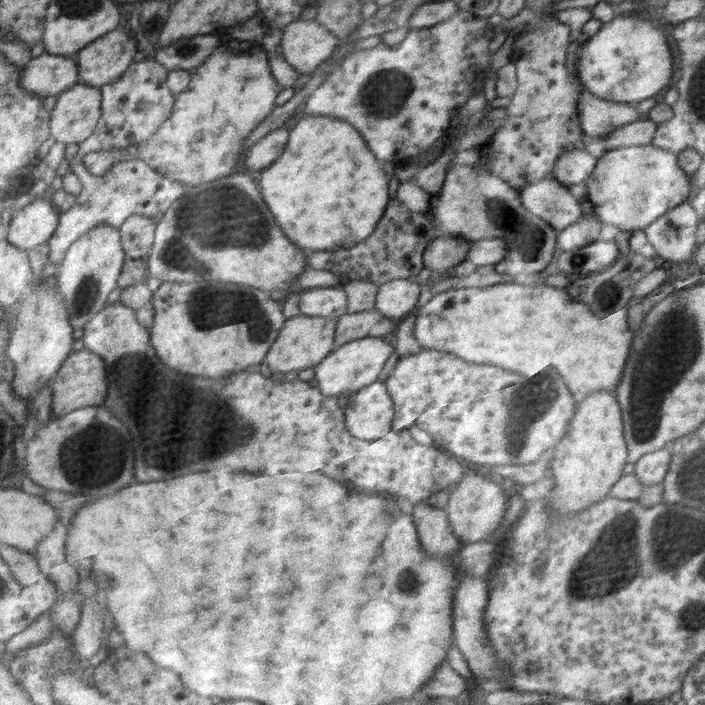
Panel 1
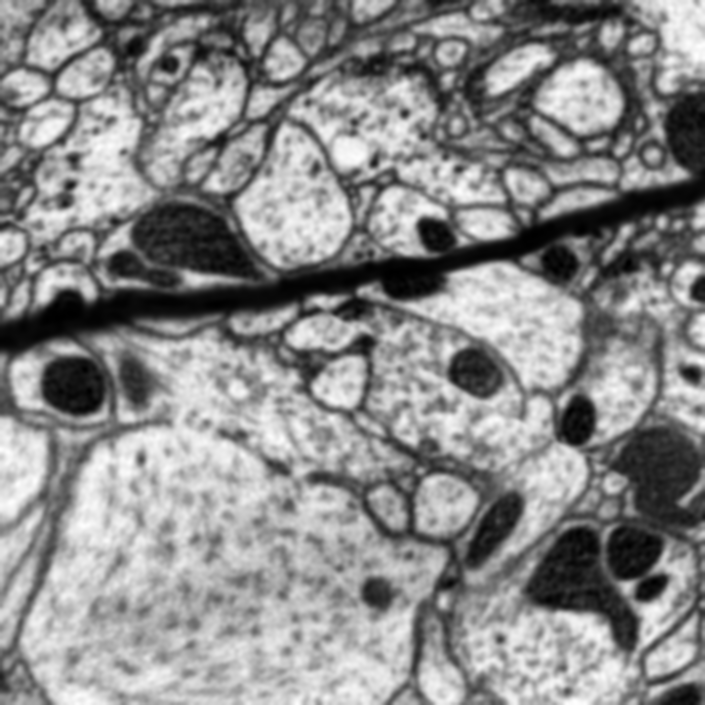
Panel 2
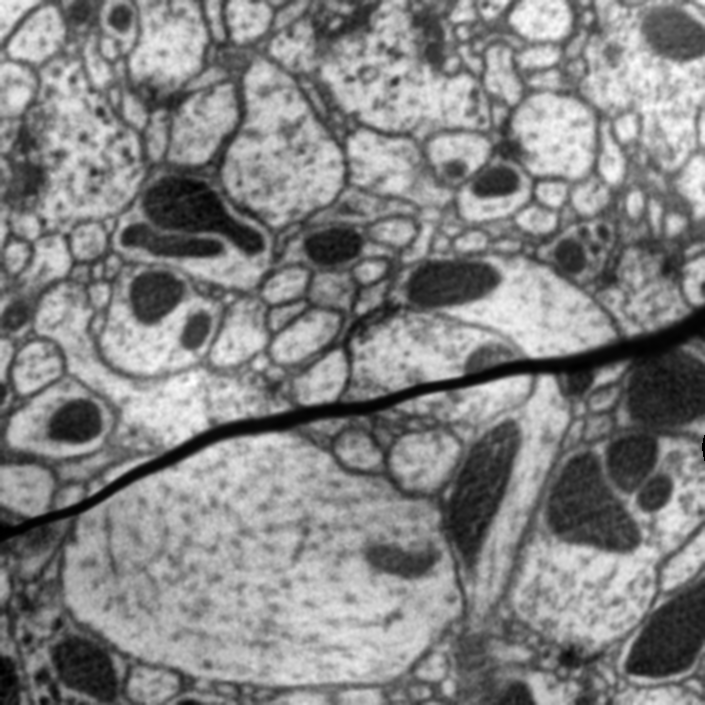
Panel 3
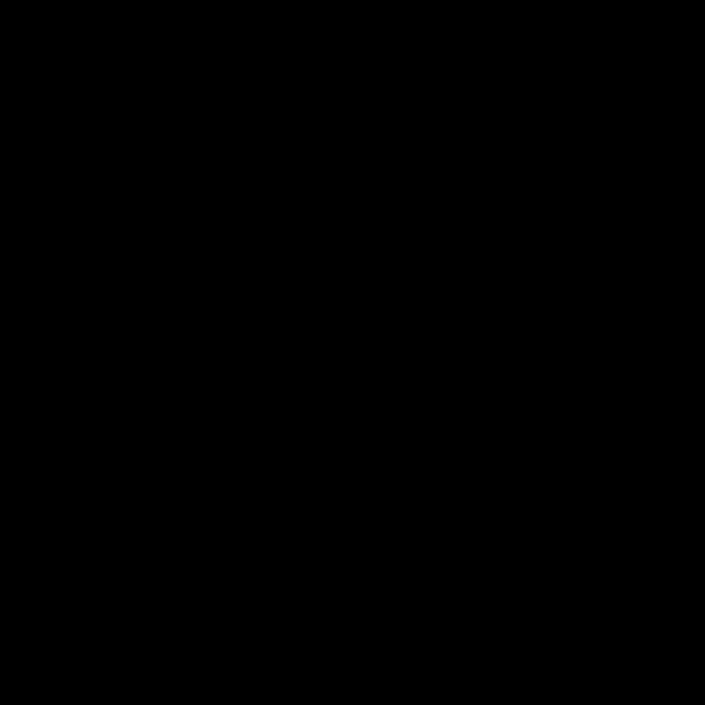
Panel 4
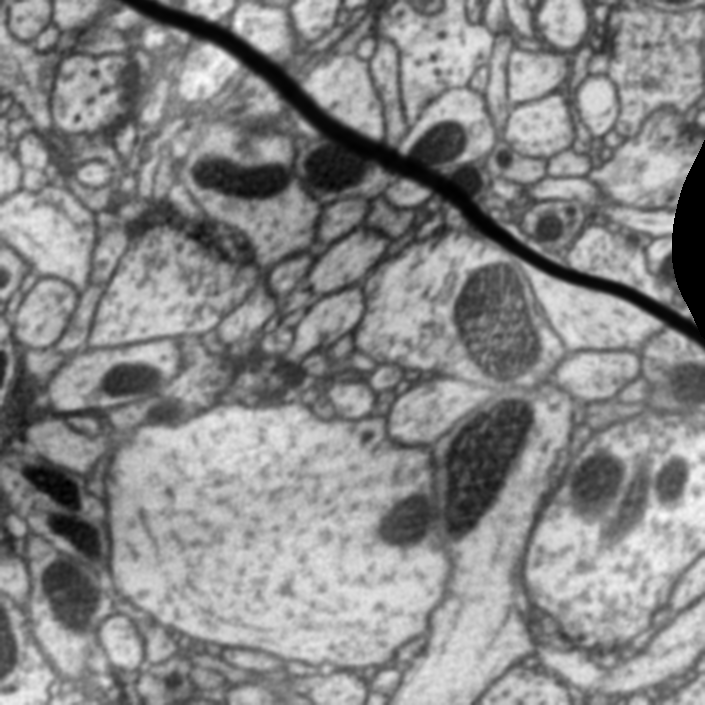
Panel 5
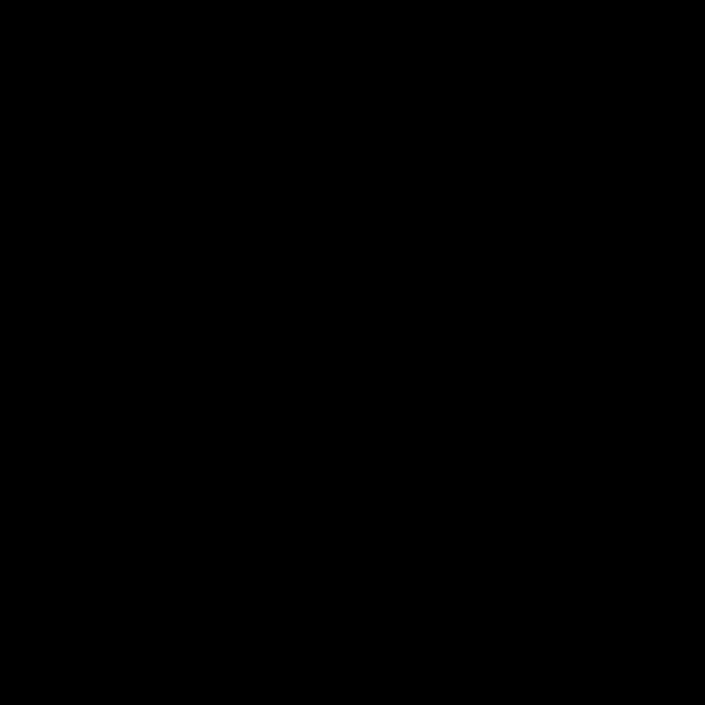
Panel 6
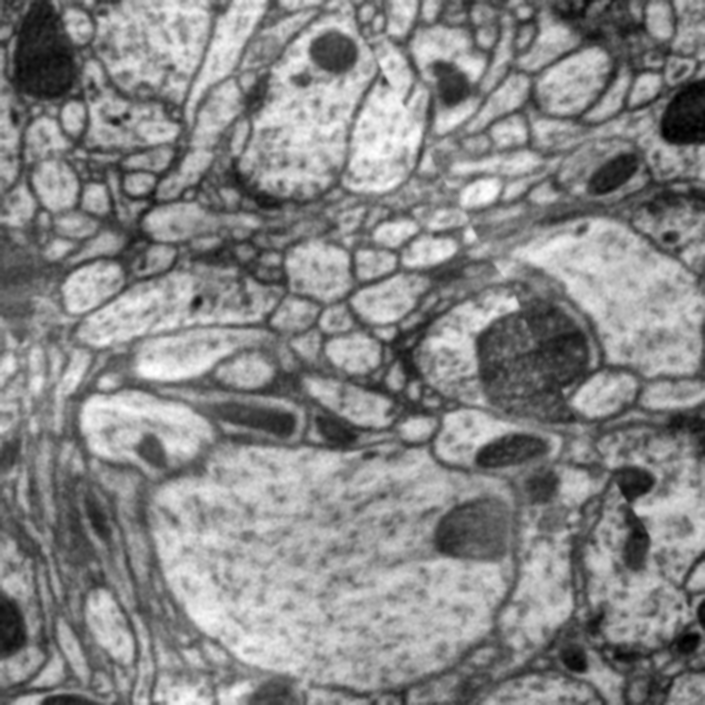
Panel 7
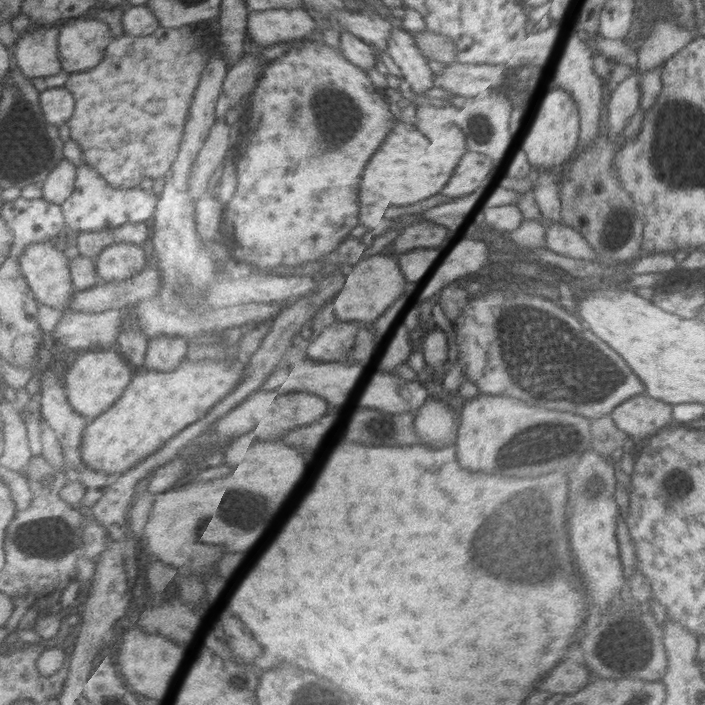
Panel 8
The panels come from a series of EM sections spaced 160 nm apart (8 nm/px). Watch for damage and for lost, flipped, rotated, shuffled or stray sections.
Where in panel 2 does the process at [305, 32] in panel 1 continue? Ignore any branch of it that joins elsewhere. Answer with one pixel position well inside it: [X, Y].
[285, 59]

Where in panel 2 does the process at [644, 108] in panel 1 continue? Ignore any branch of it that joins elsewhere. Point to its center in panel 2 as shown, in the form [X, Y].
[564, 146]

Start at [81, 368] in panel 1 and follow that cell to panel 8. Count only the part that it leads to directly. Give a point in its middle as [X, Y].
[98, 381]

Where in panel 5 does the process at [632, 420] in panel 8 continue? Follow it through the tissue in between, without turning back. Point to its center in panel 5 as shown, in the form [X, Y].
[595, 375]

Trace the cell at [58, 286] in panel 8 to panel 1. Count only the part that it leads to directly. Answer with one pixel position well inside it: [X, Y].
[32, 227]

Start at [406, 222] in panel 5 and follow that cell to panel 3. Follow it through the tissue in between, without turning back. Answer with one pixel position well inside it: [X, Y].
[331, 288]

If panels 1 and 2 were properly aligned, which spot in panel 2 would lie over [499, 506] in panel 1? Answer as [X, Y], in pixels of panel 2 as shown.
[457, 508]

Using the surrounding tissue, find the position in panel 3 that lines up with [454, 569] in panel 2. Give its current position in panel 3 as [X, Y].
[445, 526]

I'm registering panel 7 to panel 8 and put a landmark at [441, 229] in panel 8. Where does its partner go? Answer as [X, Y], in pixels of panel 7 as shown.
[405, 233]

